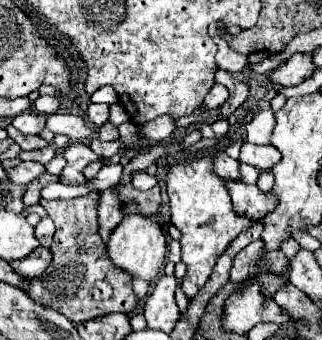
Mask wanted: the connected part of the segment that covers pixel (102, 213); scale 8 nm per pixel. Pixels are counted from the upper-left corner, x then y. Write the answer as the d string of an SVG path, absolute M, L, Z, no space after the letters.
M111 190L101 192L101 200L97 204L97 222L99 222L99 236L103 242L109 240L111 232L123 218L119 206L121 206L121 200L115 192L111 192Z

